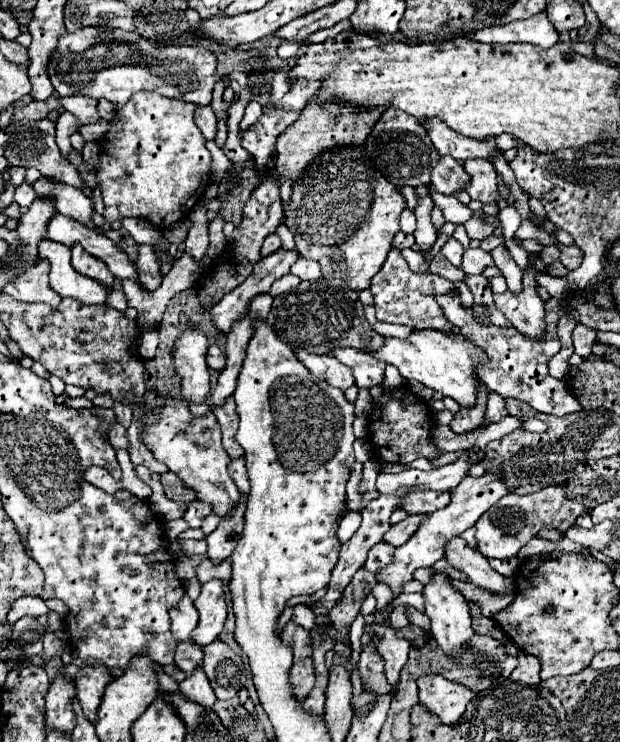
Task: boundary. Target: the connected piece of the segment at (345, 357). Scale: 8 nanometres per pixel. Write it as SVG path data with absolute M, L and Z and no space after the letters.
M336 349L334 357L352 369L358 387L370 389L374 385L382 385L384 363L374 359L370 353L358 349Z

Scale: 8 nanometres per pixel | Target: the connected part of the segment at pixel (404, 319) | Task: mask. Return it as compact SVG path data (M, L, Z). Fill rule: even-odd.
M392 247L388 253L388 259L384 261L380 273L374 275L370 291L374 295L374 307L376 307L376 317L386 323L398 323L406 325L410 329L438 329L438 331L450 331L448 319L444 319L444 311L440 311L440 305L434 301L434 295L444 293L454 289L450 281L442 277L424 277L420 273L410 271L408 263L404 261L402 253Z

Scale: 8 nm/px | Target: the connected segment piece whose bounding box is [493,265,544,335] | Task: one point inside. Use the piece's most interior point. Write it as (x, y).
(525, 310)

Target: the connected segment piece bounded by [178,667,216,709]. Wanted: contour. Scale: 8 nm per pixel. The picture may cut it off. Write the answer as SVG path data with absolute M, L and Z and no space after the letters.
M200 667L180 683L178 693L182 697L186 697L188 701L202 705L206 709L212 709L216 703L216 695L214 695L214 691L212 691L212 687L210 687L210 683L208 683L208 679Z

